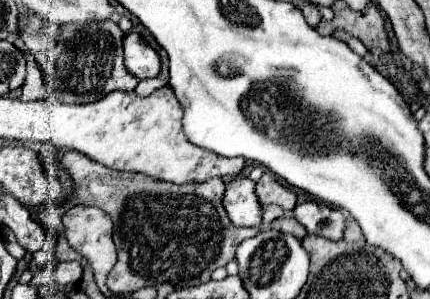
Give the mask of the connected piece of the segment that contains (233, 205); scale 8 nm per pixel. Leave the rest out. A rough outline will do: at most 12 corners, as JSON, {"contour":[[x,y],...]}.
{"contour":[[244,175],[226,183],[224,209],[238,227],[262,225],[262,203]]}

